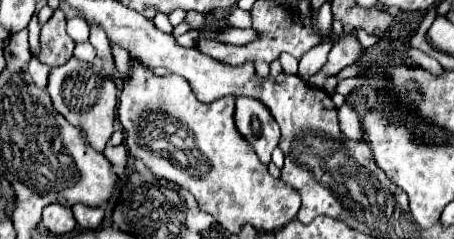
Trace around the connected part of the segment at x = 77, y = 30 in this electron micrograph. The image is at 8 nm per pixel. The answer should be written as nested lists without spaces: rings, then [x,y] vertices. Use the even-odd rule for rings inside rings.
[[[81,16],[68,19],[66,30],[75,42],[85,42],[89,39],[89,24]]]

